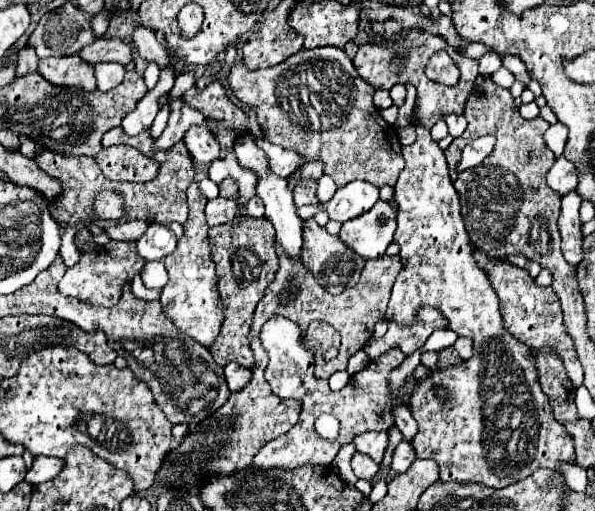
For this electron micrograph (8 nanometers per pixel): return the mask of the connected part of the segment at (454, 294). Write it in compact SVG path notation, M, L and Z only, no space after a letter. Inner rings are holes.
M417 104L411 116L411 122L417 132L417 140L411 146L401 148L405 158L405 168L399 174L395 196L393 196L399 208L395 242L401 248L399 256L403 268L399 270L399 276L393 284L387 318L397 324L413 324L417 312L423 306L433 306L449 320L451 330L455 330L459 336L473 340L475 356L463 360L461 364L447 366L445 370L433 372L423 366L415 368L413 372L415 388L409 394L409 408L419 424L419 430L411 440L411 444L417 452L417 458L431 458L437 462L439 480L443 482L481 482L489 488L503 488L527 478L537 468L557 470L559 460L575 462L575 450L573 450L571 436L563 430L559 422L555 422L549 406L549 398L543 394L539 386L539 374L531 348L519 342L503 328L497 294L493 292L489 278L483 274L483 270L479 270L479 266L473 260L473 252L471 252L473 246L463 226L459 194L449 180L445 154L431 138L429 130L419 122L415 110ZM433 382L441 382L451 390L451 402L435 402L431 390ZM513 412L517 412L517 422L511 422Z

